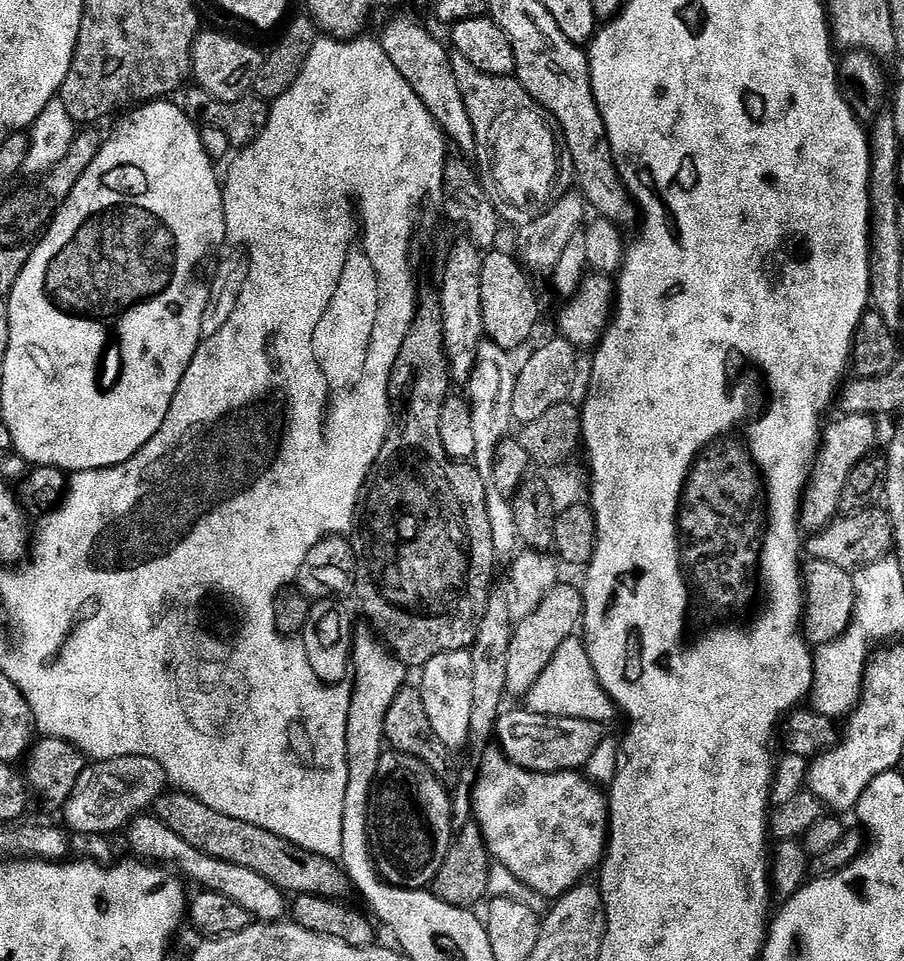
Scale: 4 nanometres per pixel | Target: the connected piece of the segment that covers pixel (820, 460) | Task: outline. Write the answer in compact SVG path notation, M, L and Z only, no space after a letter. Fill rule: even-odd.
M841 415L839 419L837 424L832 424L829 428L827 425L823 431L820 451L802 497L802 508L806 516L808 512L808 524L812 530L827 525L840 512L840 500L847 480L876 444L877 421L872 416Z

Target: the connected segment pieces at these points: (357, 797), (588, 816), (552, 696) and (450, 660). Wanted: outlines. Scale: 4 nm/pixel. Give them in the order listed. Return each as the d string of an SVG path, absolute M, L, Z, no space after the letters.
M357 627L352 646L352 668L356 684L351 685L352 705L346 726L346 750L348 751L348 785L346 806L349 810L369 807L373 791L380 775L380 760L386 751L384 727L386 716L394 706L394 700L409 683L409 669L378 639L371 627Z
M495 754L480 768L480 781L476 784L476 789L472 792L472 808L476 811L474 816L475 823L480 825L480 833L484 836L484 843L488 845L488 851L491 859L497 865L501 864L510 875L516 880L521 880L526 887L532 892L537 892L540 896L553 896L559 898L566 895L569 891L575 888L585 878L599 869L606 849L610 843L610 800L607 795L604 796L587 780L586 777L580 776L579 771L575 772L528 772L525 768L520 768L512 763L511 760L503 755Z
M579 639L567 640L554 654L550 666L534 682L528 691L526 708L529 712L537 712L543 716L568 716L578 720L592 720L603 725L618 709L606 694L604 685L596 676L596 670L588 657L588 649Z
M471 651L447 652L438 654L438 658L430 658L422 669L424 681L418 684L422 694L422 702L426 702L426 714L438 733L438 738L446 742L446 746L459 750L468 740L474 721L472 718L472 675L474 662Z

